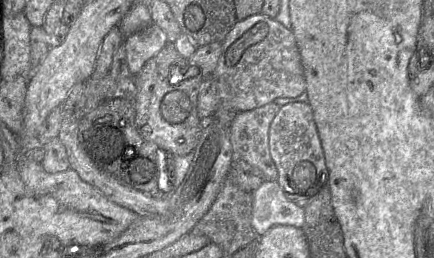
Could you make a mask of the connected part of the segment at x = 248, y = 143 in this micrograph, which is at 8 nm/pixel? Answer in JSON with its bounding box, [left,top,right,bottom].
[231,101,281,180]

